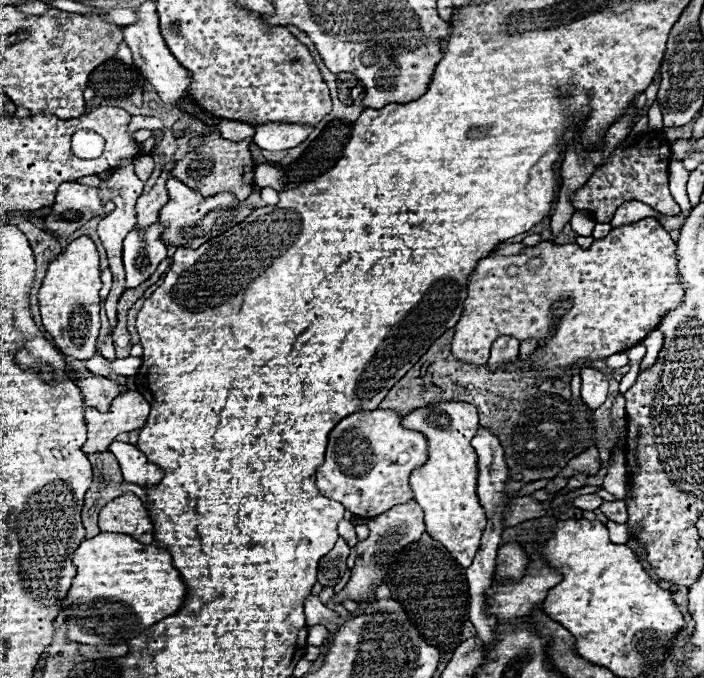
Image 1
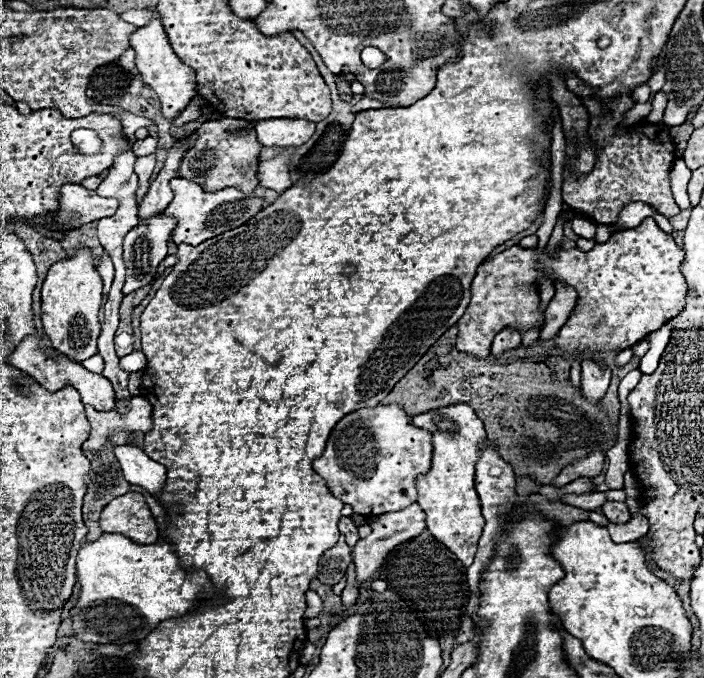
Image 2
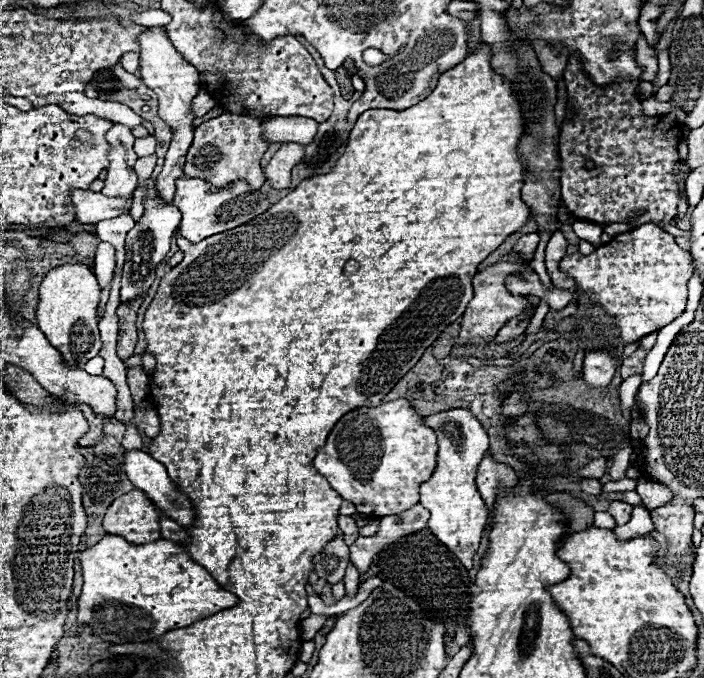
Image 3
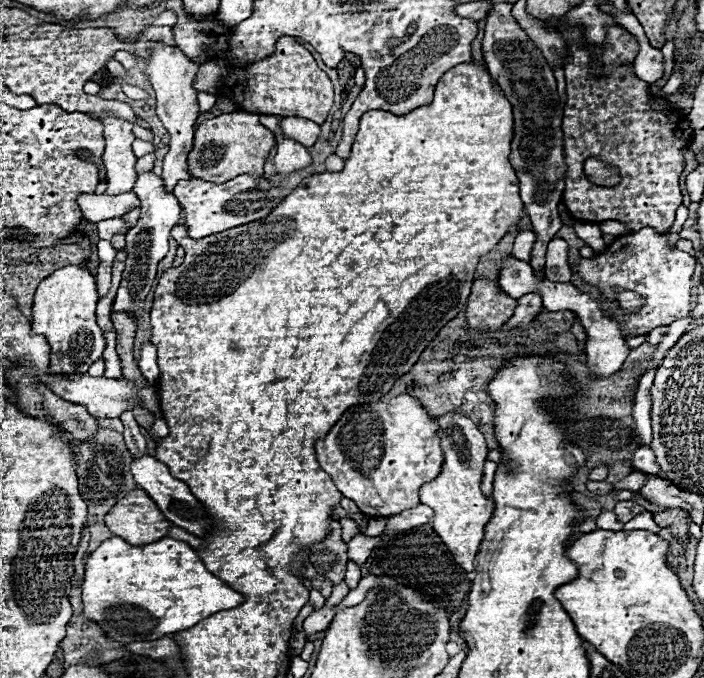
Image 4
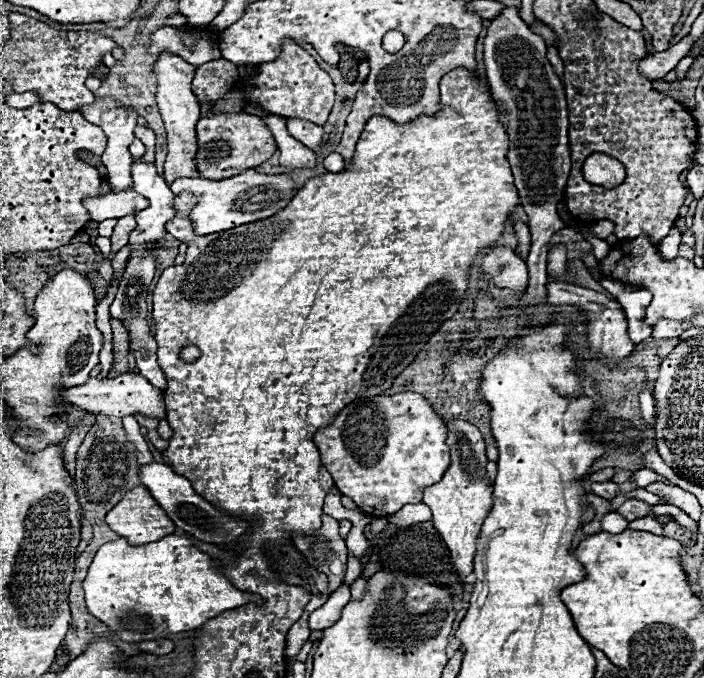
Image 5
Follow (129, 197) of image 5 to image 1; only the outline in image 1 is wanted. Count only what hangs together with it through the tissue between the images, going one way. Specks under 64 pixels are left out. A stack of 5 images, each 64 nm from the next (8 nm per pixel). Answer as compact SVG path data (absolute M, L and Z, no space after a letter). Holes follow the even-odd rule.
M64 182L56 192L56 204L44 224L56 238L66 238L70 232L84 226L96 216L106 216L114 210L114 202L102 200L98 188L82 186L78 182Z

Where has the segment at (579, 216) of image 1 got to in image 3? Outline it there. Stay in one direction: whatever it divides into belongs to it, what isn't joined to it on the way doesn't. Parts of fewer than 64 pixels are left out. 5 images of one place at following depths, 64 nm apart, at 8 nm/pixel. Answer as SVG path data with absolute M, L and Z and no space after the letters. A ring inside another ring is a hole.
M576 220L576 222L572 224L572 228L574 228L574 232L576 232L576 236L578 236L580 240L586 240L586 242L590 242L590 244L594 244L594 246L602 244L602 242L600 242L600 234L602 234L602 226L600 226L600 224Z

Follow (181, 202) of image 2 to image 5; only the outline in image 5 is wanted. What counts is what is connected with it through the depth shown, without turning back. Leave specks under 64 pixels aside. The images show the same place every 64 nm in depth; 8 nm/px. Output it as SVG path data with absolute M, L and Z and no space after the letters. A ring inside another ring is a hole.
M246 170L238 176L224 180L208 180L208 178L178 178L168 184L174 194L182 190L192 192L198 198L196 208L190 212L194 220L194 230L198 236L214 234L222 230L230 230L242 224L250 224L256 220L264 220L274 216L280 208L284 210L296 196L298 188L288 174L260 174L256 170Z

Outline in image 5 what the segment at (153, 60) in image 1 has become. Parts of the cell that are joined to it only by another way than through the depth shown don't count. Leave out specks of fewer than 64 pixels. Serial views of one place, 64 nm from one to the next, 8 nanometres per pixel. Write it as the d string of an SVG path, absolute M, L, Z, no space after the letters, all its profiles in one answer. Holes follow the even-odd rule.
M160 54L156 62L156 76L158 76L158 110L162 114L166 132L168 132L168 156L164 162L164 178L166 182L174 182L176 178L192 178L200 176L196 168L196 152L198 152L198 138L196 138L196 124L200 120L200 102L196 94L192 92L192 78L194 78L194 66L182 60L174 54Z

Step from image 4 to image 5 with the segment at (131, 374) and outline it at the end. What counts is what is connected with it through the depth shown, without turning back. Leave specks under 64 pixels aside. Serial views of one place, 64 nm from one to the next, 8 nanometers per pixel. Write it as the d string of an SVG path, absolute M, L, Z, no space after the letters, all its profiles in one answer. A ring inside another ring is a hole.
M112 320L112 346L114 346L114 366L108 374L108 378L114 378L118 374L128 372L128 354L130 354L130 342L128 342L128 330L124 330L124 324L120 320Z

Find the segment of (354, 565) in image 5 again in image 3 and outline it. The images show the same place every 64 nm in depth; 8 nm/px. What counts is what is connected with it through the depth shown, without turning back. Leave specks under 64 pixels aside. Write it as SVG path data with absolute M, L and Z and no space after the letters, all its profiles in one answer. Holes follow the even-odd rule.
M350 564L346 568L346 576L344 576L344 584L346 584L346 596L352 596L356 594L358 590L358 584L360 584L360 572Z

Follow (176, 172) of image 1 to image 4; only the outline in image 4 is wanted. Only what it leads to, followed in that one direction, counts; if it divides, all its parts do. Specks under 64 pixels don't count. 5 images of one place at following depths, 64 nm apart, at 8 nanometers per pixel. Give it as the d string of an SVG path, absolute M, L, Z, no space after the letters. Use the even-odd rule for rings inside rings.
M232 112L212 120L204 120L196 126L194 150L188 156L188 168L194 178L222 184L240 174L252 174L262 178L262 166L274 146L274 134L258 122L258 114Z

